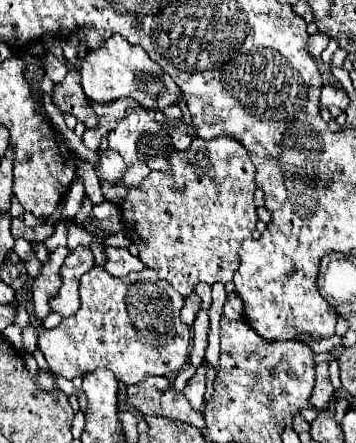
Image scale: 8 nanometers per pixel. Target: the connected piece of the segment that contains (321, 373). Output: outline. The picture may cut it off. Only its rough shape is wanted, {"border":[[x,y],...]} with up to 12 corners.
{"border":[[327,361],[315,367],[315,389],[309,403],[327,409],[333,385],[329,381]]}

